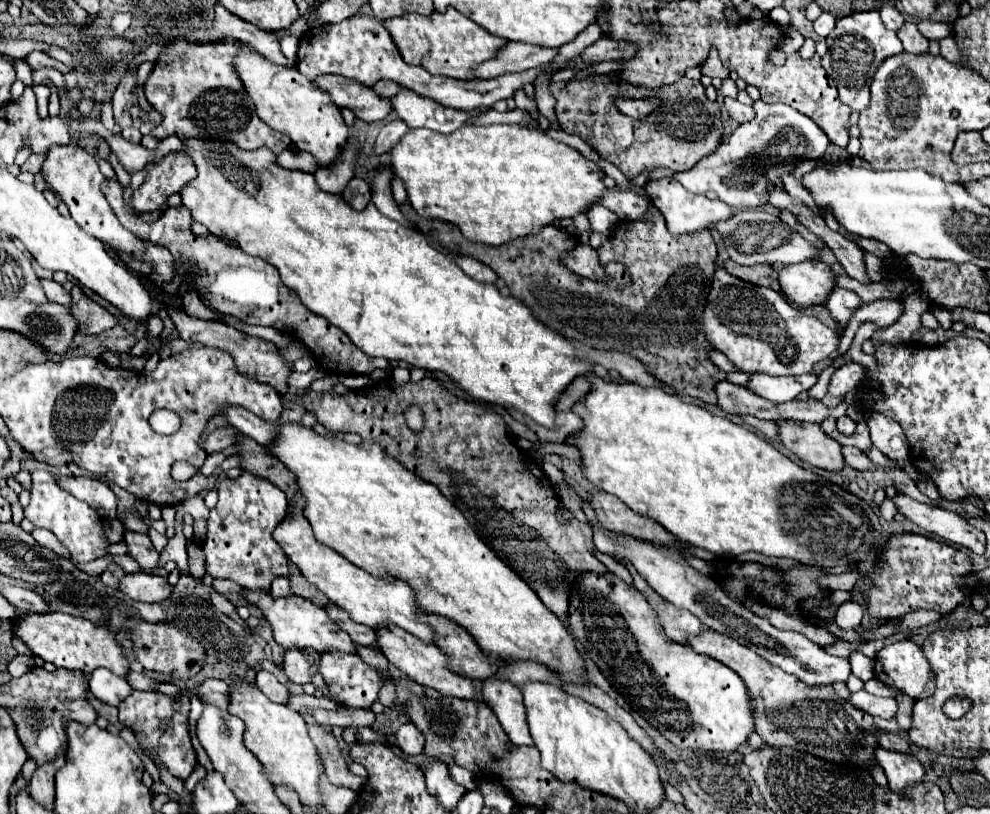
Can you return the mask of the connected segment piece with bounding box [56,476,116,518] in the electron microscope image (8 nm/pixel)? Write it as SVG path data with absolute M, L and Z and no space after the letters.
M62 476L56 482L62 490L70 492L74 498L84 500L88 506L96 508L100 516L116 518L116 496L104 482L84 476Z

